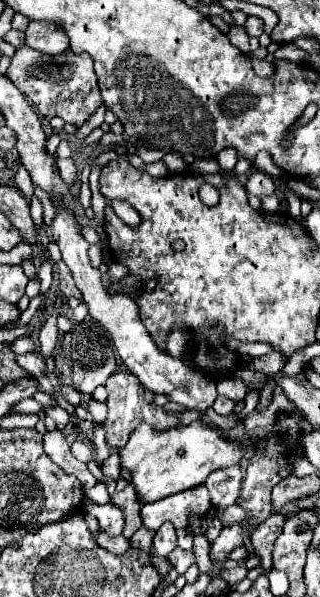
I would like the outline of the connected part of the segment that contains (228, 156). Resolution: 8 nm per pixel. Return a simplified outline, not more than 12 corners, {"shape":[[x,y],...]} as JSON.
{"shape":[[226,147],[216,155],[224,171],[234,171],[238,153]]}

